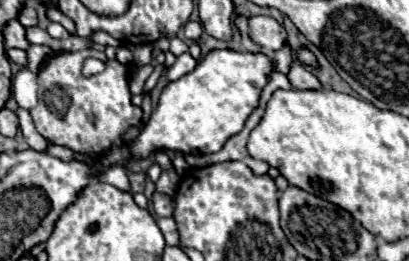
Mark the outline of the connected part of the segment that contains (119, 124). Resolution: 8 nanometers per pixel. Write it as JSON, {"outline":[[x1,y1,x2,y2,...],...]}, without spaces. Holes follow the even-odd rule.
{"outline":[[60,51,54,53,38,73,38,105,30,109,36,131,56,145,72,151,102,151,122,139,122,135,142,121,142,107,132,103,130,69,116,59,108,59,102,51],[86,57,104,61,106,69,92,77,82,77]]}

